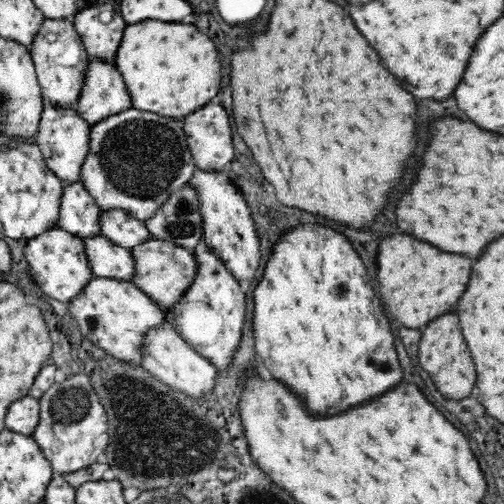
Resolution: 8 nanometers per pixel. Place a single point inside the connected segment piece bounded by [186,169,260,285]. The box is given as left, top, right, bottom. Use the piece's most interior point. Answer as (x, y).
(227, 224)

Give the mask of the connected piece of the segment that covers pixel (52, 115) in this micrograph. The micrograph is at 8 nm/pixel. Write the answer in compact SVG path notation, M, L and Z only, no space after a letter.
M43 98L35 144L44 155L46 165L63 183L79 180L80 168L89 148L89 137L90 123L77 111L74 104L58 104Z

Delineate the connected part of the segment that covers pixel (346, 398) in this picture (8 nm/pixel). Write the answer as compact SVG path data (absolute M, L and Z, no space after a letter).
M318 222L284 228L270 248L264 274L252 292L252 301L252 328L258 356L262 356L272 376L285 380L296 392L306 392L302 396L308 400L312 412L342 412L402 378L390 323L382 314L380 298L374 294L360 254L342 232L330 226L318 228Z

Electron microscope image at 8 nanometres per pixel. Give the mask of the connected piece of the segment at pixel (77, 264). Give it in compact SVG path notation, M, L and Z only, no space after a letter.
M58 224L28 238L24 254L30 265L32 279L38 288L60 302L68 302L78 292L78 288L82 288L82 284L86 284L93 276L83 239L67 230L62 230Z

